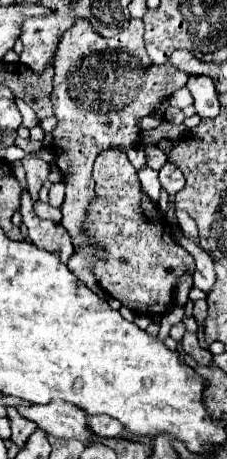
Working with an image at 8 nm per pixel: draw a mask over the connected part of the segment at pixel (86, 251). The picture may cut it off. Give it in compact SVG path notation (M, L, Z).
M75 17L70 29L61 37L61 67L55 67L55 81L51 91L51 101L55 117L59 119L53 131L53 151L55 163L63 173L63 183L67 187L65 201L61 205L63 219L61 225L69 231L73 239L75 253L71 255L67 267L99 297L109 299L109 295L99 285L91 265L103 261L107 255L103 245L93 243L87 235L83 223L91 201L95 199L93 163L97 155L113 145L135 147L141 143L139 121L153 113L165 99L169 99L177 89L185 87L187 73L175 69L173 65L153 65L141 43L117 43L117 51L101 51L101 35L97 35L85 17Z

